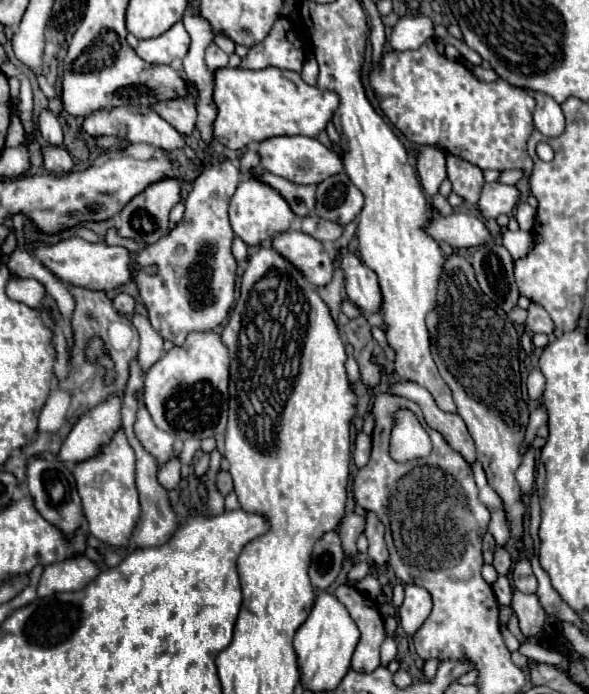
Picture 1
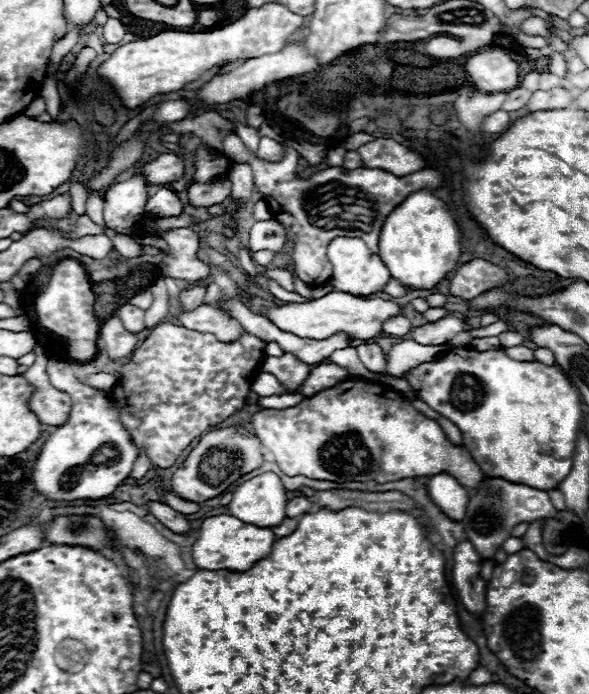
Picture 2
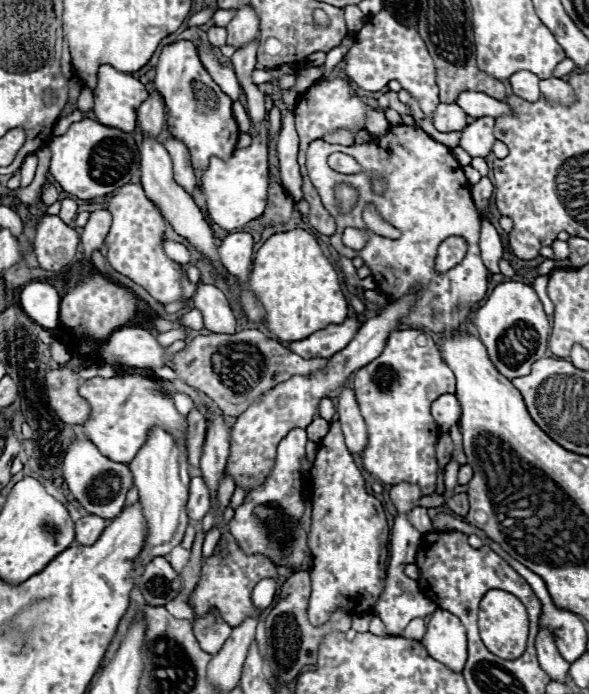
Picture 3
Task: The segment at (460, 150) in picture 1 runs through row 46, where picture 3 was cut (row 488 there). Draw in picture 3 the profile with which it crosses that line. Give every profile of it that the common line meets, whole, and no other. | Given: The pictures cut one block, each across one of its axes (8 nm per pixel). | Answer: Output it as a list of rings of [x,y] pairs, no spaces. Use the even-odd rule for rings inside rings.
[[[422,330],[392,332],[384,352],[356,372],[354,392],[368,428],[368,444],[362,464],[382,484],[410,482],[422,488],[422,496],[434,494],[438,480],[436,444],[440,428],[430,414],[432,402],[442,394],[454,394],[454,374],[442,362],[432,336]]]

